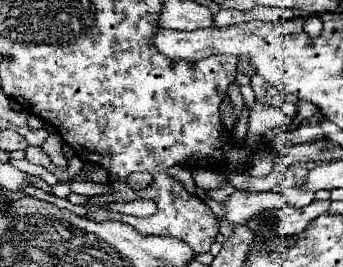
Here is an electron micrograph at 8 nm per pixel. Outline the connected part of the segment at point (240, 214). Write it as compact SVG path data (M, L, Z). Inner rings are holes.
M234 191L226 205L222 207L226 213L226 219L232 223L246 223L250 217L288 205L284 195L280 191L268 191L268 193L250 193L250 191Z

